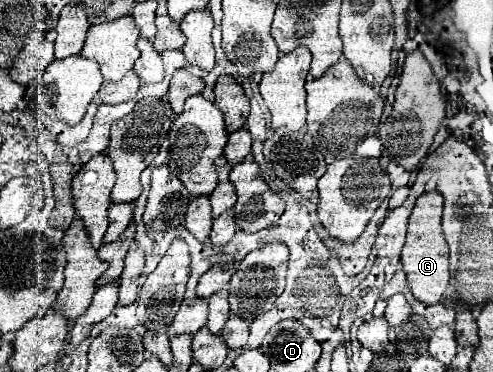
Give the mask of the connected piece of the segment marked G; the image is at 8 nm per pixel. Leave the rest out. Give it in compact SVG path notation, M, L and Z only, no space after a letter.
M439 191L423 193L409 217L407 225L407 239L401 251L401 263L403 271L407 273L407 285L413 297L425 305L437 305L443 297L447 283L451 279L449 273L449 247L443 239L441 231L441 211L443 211L443 197Z

